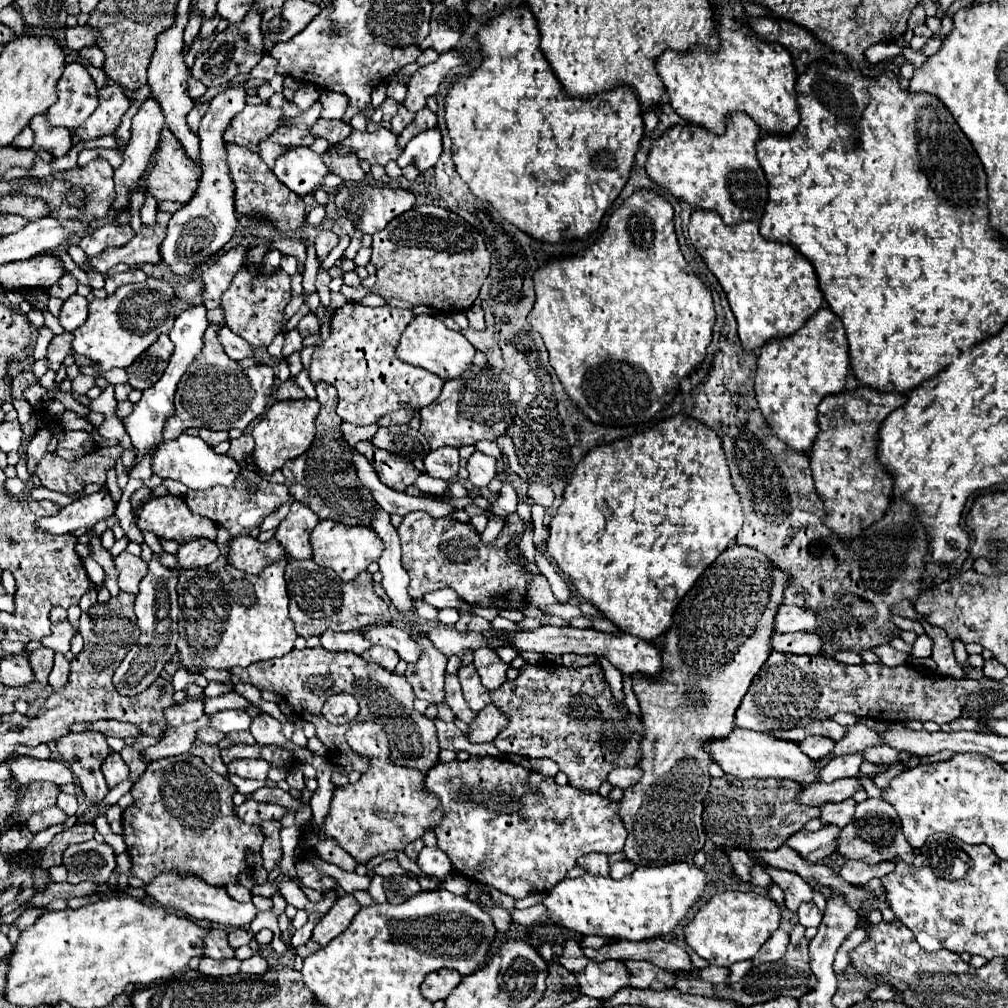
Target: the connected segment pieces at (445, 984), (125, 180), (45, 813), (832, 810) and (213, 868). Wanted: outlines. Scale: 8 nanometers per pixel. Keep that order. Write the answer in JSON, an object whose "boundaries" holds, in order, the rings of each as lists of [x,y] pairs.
{"boundaries":[[[[441,968],[441,970],[435,970],[433,974],[427,974],[427,978],[421,984],[421,992],[431,1002],[445,1000],[459,982],[461,982],[461,974],[457,970]]],[[[149,98],[141,110],[133,116],[133,128],[131,128],[131,140],[123,152],[125,160],[115,170],[115,192],[117,198],[113,202],[115,210],[121,210],[129,204],[129,194],[137,188],[137,180],[143,174],[149,154],[153,152],[159,130],[163,128],[163,112],[159,102],[155,98]]],[[[51,806],[51,808],[45,808],[41,812],[35,812],[29,818],[29,822],[25,822],[25,826],[31,832],[39,832],[39,830],[45,830],[45,828],[49,828],[53,824],[65,824],[65,820],[67,820],[67,814],[61,808]]],[[[847,798],[839,804],[827,804],[821,808],[821,820],[825,824],[835,824],[839,828],[845,828],[853,818],[855,808],[857,808],[857,802],[853,798]]],[[[193,754],[151,762],[145,774],[131,788],[133,804],[127,810],[123,810],[123,838],[133,862],[131,872],[143,882],[149,882],[151,878],[165,870],[193,872],[211,886],[227,886],[237,882],[237,874],[247,868],[245,866],[247,852],[261,850],[263,832],[259,826],[249,826],[235,818],[233,804],[235,792],[237,786],[233,786],[227,778],[213,772],[201,758]]]]}

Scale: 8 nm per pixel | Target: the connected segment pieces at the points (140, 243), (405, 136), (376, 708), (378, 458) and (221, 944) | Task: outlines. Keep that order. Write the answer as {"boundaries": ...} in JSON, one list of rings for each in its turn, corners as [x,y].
{"boundaries":[[[[157,212],[157,222],[153,226],[143,226],[141,232],[127,242],[127,246],[105,250],[103,254],[89,258],[95,270],[105,274],[111,266],[125,262],[125,264],[141,264],[141,262],[159,262],[159,246],[165,238],[167,222],[171,220],[169,212]]],[[[427,106],[423,110],[419,110],[419,114],[413,118],[413,122],[407,124],[407,128],[399,134],[399,146],[405,148],[405,144],[419,132],[423,130],[429,130],[429,128],[435,128],[437,126],[437,114],[431,112]]],[[[323,646],[317,648],[303,648],[303,650],[291,650],[291,654],[285,654],[283,658],[271,658],[271,662],[255,662],[255,666],[247,668],[235,668],[229,670],[229,674],[241,682],[253,684],[259,690],[271,690],[283,696],[291,706],[293,712],[317,726],[317,738],[329,748],[329,752],[339,758],[333,760],[337,764],[343,764],[347,770],[365,772],[365,758],[355,754],[345,740],[347,726],[335,726],[329,724],[323,714],[321,706],[329,698],[329,694],[337,694],[341,690],[353,694],[359,700],[359,722],[373,720],[381,724],[387,732],[391,732],[389,744],[391,744],[391,760],[397,766],[417,768],[421,772],[427,772],[437,764],[439,754],[439,742],[437,742],[437,730],[435,724],[419,714],[413,708],[415,694],[405,680],[403,674],[395,674],[389,670],[383,670],[383,666],[375,666],[375,662],[367,662],[361,656],[355,654],[335,654]]],[[[361,440],[355,446],[375,468],[381,482],[385,482],[389,488],[403,492],[407,486],[411,486],[419,474],[419,470],[405,458],[399,458],[399,454],[391,454],[387,450],[379,450],[371,440]]],[[[211,928],[209,934],[203,938],[203,942],[205,942],[205,956],[209,956],[209,958],[213,958],[213,960],[235,958],[235,950],[229,946],[225,930]]]]}

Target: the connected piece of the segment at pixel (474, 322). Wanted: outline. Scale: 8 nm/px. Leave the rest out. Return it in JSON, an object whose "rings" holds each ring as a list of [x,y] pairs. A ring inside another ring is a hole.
{"rings":[[[473,304],[473,306],[467,310],[467,318],[469,318],[469,322],[471,322],[471,326],[473,326],[473,328],[477,328],[477,330],[485,328],[485,320],[483,320],[483,308],[481,308],[479,304]]]}

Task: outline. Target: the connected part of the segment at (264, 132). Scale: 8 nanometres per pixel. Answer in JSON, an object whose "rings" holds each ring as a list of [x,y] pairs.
{"rings":[[[247,104],[227,126],[225,140],[259,154],[259,144],[271,136],[271,132],[279,126],[281,118],[281,108],[273,108],[269,104]]]}

